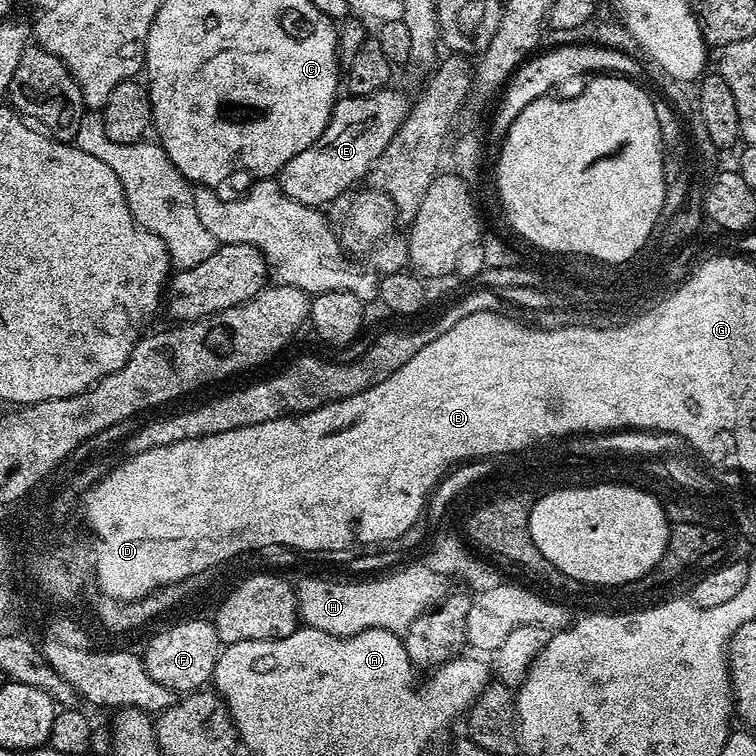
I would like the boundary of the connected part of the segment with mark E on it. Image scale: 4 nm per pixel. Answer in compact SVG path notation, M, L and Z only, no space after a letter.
M389 86L369 96L345 95L337 99L323 134L310 147L302 150L302 154L294 154L294 158L290 158L290 162L280 169L278 183L282 191L294 198L294 202L320 208L324 204L331 205L344 191L363 181L373 171L390 138L394 138L408 117L410 100L395 92L394 88Z

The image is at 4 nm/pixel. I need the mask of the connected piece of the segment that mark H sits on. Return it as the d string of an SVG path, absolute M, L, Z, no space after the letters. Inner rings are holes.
M413 568L412 571L396 576L396 579L359 587L320 584L319 581L313 581L304 583L301 599L308 620L319 624L318 630L323 632L335 636L353 636L371 628L384 628L388 632L400 634L411 626L416 616L432 608L428 602L431 597L441 599L444 588L437 583L440 578L432 576L422 568Z

